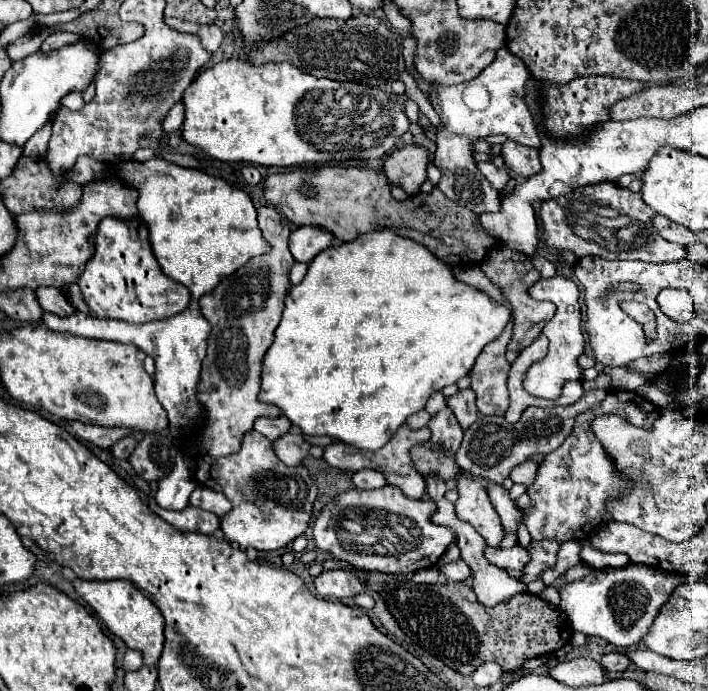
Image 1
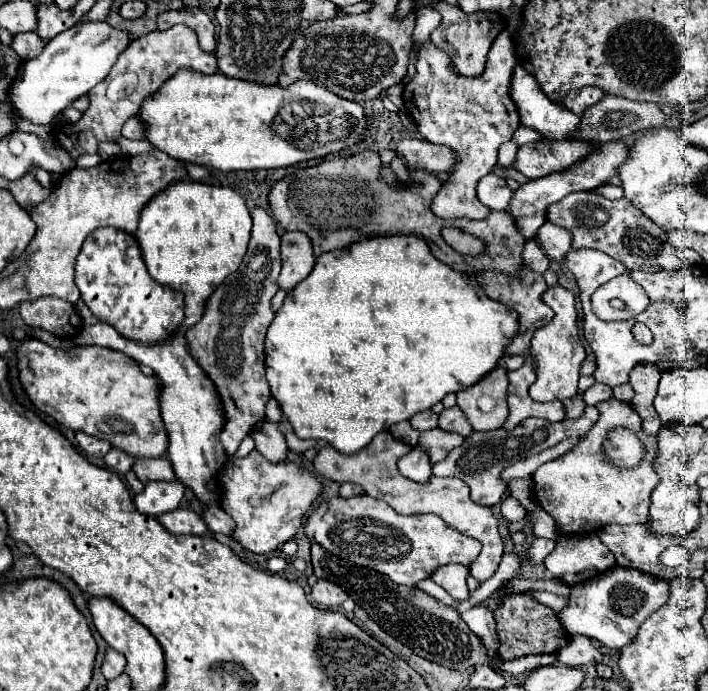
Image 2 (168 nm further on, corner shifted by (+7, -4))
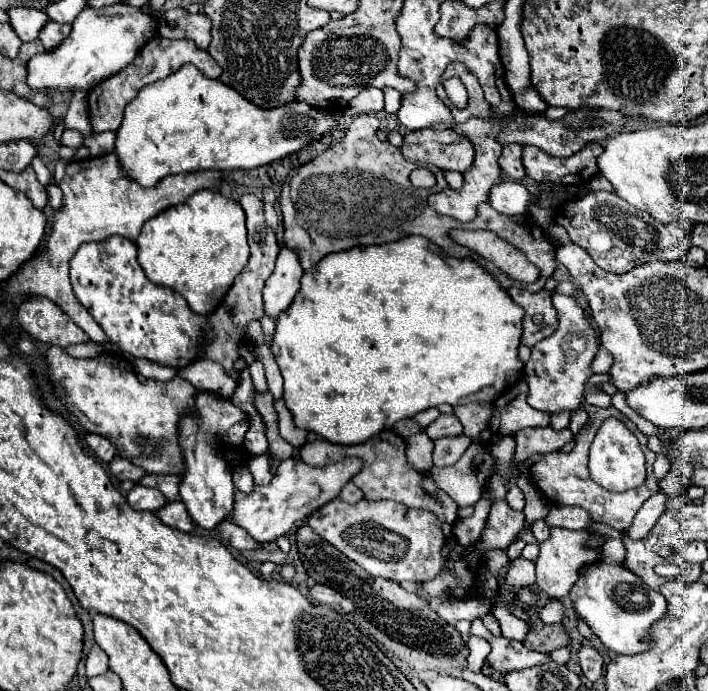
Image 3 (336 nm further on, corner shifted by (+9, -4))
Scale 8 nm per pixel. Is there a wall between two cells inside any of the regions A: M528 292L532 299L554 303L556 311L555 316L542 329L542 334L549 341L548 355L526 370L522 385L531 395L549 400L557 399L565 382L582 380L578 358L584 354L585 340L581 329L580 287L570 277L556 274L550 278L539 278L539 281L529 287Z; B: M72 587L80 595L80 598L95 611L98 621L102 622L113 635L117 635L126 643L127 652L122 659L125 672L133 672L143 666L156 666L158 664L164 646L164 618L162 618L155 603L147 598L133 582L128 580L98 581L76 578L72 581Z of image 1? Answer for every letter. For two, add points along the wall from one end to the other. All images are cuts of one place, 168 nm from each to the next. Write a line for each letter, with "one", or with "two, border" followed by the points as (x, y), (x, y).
A: one
B: two, border (127, 648), (137, 649), (142, 655), (144, 665)

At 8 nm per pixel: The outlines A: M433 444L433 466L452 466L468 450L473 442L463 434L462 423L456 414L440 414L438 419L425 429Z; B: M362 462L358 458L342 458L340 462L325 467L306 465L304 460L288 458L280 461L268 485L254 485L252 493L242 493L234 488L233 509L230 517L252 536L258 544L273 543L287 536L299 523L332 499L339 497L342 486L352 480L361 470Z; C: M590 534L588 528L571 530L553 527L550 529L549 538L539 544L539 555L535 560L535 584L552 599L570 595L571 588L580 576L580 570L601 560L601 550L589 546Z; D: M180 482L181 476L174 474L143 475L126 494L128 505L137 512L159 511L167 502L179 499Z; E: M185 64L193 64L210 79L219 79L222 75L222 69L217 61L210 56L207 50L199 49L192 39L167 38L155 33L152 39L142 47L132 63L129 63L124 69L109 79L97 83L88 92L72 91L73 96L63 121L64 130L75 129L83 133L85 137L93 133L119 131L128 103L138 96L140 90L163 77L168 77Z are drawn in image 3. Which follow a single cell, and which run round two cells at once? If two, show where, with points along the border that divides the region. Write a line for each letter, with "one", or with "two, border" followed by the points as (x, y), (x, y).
A: two, border (462, 434), (443, 436), (434, 440)
B: one
C: one
D: two, border (138, 484), (158, 489), (167, 501)
E: two, border (88, 92), (86, 97), (89, 113), (88, 122), (93, 132)

